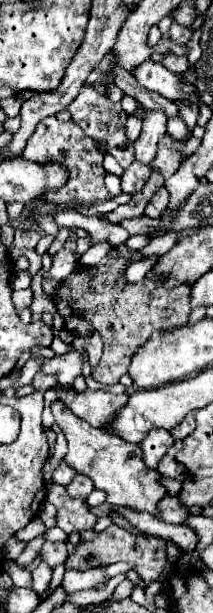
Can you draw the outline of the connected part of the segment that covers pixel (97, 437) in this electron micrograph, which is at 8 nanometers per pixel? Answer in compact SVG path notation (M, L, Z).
M56 400L52 402L52 414L56 424L62 428L68 452L66 452L66 464L70 464L78 474L86 474L94 480L94 486L98 490L104 490L108 494L106 502L112 506L128 506L134 510L144 510L154 514L158 500L166 494L166 488L160 484L158 470L152 470L142 460L142 450L138 444L124 442L120 436L96 430L88 426L82 418L78 418L64 402Z

